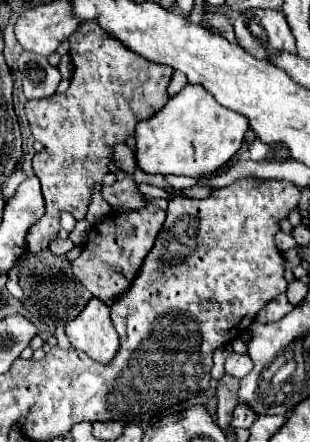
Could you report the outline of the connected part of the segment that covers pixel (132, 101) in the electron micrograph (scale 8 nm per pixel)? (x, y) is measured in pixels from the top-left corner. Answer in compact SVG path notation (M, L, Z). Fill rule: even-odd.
M94 21L82 23L70 37L70 57L74 75L68 91L46 99L28 101L24 105L32 135L44 145L44 151L34 155L32 161L46 201L44 217L38 225L34 225L34 229L28 231L26 237L28 251L32 253L46 249L50 241L58 237L62 211L72 213L76 221L86 217L92 199L92 185L102 183L102 177L108 173L112 145L126 143L126 139L134 135L136 123L150 119L168 101L166 87L170 83L172 69L138 57L120 41L114 41L114 37L106 37ZM142 101L156 101L158 107L138 107Z

